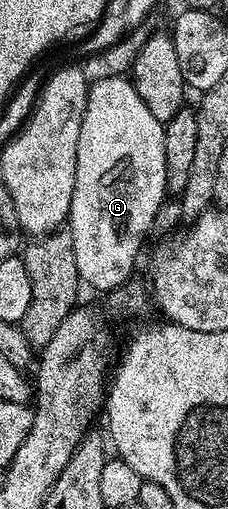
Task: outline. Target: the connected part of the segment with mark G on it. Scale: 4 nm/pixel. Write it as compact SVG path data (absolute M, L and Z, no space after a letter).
M101 76L89 88L83 124L79 128L79 148L75 164L75 192L67 229L73 238L77 277L93 290L118 290L134 277L133 265L141 254L145 237L150 237L155 225L155 212L167 200L167 160L163 160L164 125L151 116L147 104L139 100L132 81L125 76Z

